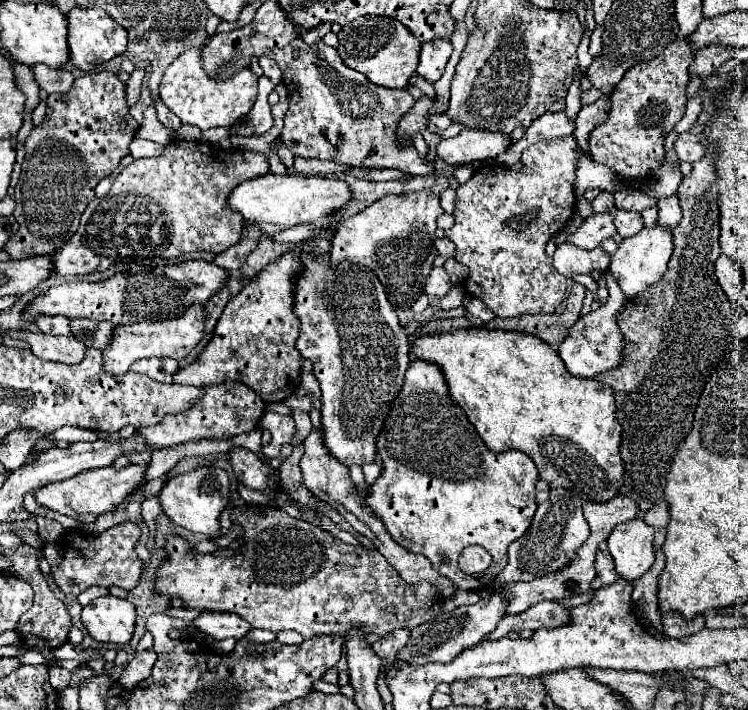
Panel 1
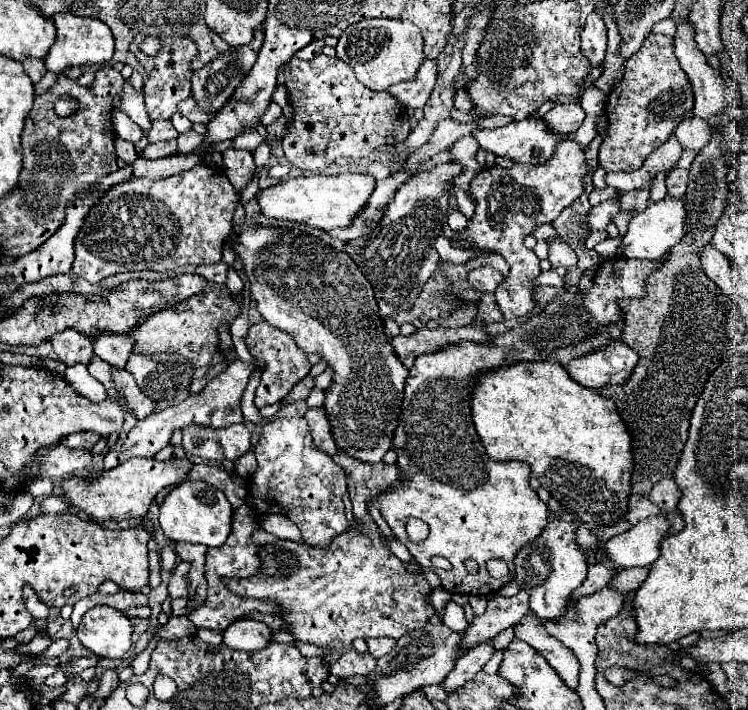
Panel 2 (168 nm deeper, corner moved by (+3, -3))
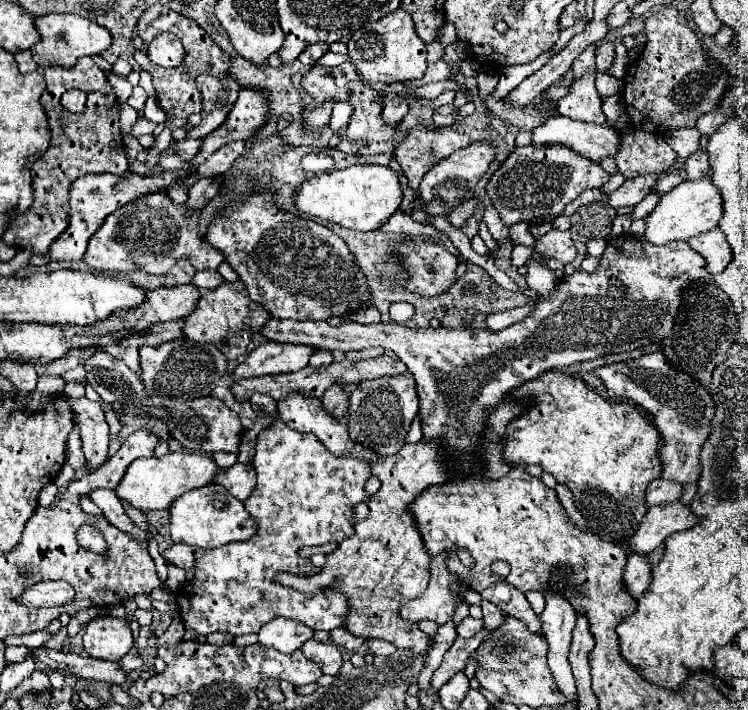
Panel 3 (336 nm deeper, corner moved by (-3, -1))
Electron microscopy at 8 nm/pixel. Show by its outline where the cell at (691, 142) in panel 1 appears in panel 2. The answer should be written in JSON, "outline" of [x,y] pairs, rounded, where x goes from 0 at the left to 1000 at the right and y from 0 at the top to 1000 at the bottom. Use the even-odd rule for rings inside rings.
{"outline":[[[936,165],[914,168],[914,170],[901,182],[901,190],[906,193],[912,210],[930,213],[930,215],[947,204],[949,187],[952,187],[952,182],[949,182],[949,179],[944,176],[944,170],[936,168]]]}

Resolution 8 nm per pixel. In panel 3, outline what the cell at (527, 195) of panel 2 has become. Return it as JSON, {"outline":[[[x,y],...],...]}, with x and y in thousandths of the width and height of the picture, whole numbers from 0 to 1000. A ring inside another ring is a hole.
{"outline":[[[690,207],[690,213],[671,230],[671,235],[660,244],[660,249],[655,252],[652,275],[660,286],[660,292],[666,292],[666,300],[671,306],[671,311],[676,317],[687,317],[687,314],[717,314],[722,308],[735,308],[743,306],[754,297],[754,292],[759,286],[765,286],[778,269],[783,266],[794,266],[807,261],[816,252],[816,246],[805,238],[802,230],[791,227],[791,224],[778,224],[778,218],[770,218],[770,213],[759,213],[759,207]]]}

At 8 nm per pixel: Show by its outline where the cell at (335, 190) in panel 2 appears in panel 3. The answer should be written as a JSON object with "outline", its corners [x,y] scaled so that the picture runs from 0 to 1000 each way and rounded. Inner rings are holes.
{"outline":[[[473,232],[457,241],[428,244],[425,249],[404,258],[393,286],[398,294],[428,311],[444,311],[471,325],[503,325],[535,294],[537,261],[532,244],[521,235]]]}

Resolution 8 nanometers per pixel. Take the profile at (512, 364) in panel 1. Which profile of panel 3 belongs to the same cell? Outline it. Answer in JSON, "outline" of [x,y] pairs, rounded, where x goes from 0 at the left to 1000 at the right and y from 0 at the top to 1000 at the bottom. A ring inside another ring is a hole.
{"outline":[[[733,523],[714,537],[701,539],[687,548],[687,559],[711,559],[717,562],[714,573],[701,585],[687,590],[676,607],[676,635],[674,646],[684,655],[719,655],[741,675],[757,683],[770,703],[770,714],[786,737],[786,745],[807,762],[840,770],[840,762],[858,737],[864,711],[864,686],[882,672],[882,613],[880,604],[866,593],[864,585],[856,585],[856,576],[845,568],[810,565],[791,545],[786,545],[775,531],[759,531],[743,523]]]}

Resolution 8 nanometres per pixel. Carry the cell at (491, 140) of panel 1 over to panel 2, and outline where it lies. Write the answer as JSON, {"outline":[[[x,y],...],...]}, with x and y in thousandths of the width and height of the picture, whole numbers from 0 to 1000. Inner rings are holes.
{"outline":[[[711,165],[698,168],[698,170],[684,170],[676,179],[666,179],[666,182],[634,182],[631,193],[642,201],[642,207],[647,213],[652,213],[663,221],[676,221],[676,224],[693,227],[693,230],[725,230],[725,227],[735,224],[741,207],[751,196],[757,196],[757,193],[749,193],[749,190],[738,190],[730,182],[727,170],[717,170]]]}

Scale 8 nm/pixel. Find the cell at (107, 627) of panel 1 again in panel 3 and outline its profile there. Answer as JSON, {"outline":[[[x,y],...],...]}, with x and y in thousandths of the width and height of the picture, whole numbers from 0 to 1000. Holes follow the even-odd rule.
{"outline":[[[128,869],[112,889],[112,917],[126,928],[160,931],[176,906],[176,889],[166,872]]]}

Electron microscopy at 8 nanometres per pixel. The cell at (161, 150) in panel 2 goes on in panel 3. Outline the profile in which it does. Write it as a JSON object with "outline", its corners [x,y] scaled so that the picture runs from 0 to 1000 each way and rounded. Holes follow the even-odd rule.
{"outline":[[[246,196],[243,201],[238,201],[238,218],[241,218],[243,224],[254,227],[254,224],[259,224],[259,221],[267,215],[267,207],[270,207],[267,196],[265,196],[265,199],[262,199],[262,196]]]}

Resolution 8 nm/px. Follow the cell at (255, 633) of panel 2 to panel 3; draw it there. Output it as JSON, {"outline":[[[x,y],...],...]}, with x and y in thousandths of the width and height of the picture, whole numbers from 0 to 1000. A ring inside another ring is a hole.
{"outline":[[[369,869],[345,889],[345,908],[366,911],[374,920],[388,923],[390,917],[404,914],[404,908],[417,897],[420,897],[420,886],[414,886],[412,880],[396,872]]]}

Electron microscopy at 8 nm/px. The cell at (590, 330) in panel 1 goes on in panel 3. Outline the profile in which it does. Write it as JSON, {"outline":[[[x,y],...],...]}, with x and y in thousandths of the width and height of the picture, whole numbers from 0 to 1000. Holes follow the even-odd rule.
{"outline":[[[866,497],[848,508],[810,514],[794,525],[807,537],[816,559],[845,562],[872,585],[872,596],[888,618],[882,632],[888,655],[885,675],[901,675],[912,683],[933,677],[939,624],[949,615],[949,596],[955,590],[955,565],[947,548],[922,528],[912,528],[912,523],[893,514],[885,497]]]}

